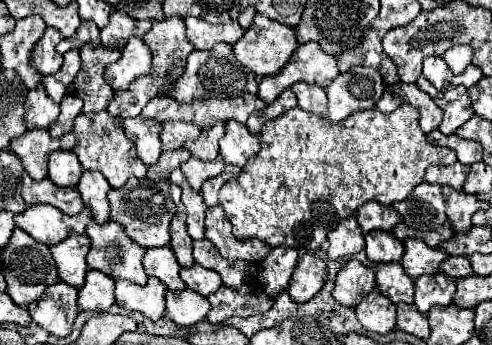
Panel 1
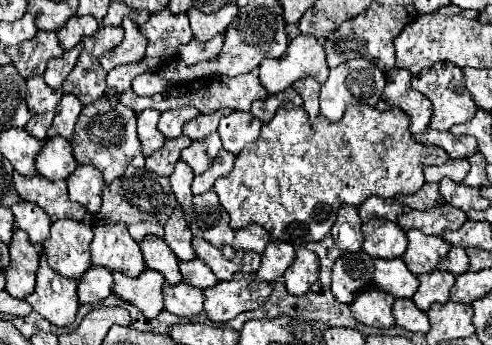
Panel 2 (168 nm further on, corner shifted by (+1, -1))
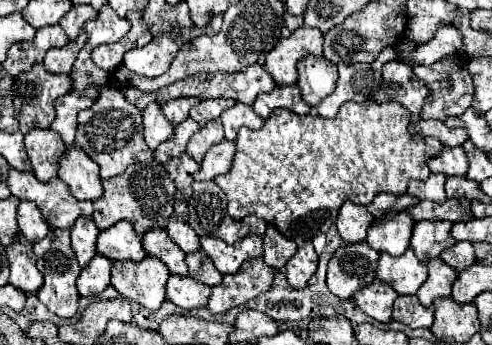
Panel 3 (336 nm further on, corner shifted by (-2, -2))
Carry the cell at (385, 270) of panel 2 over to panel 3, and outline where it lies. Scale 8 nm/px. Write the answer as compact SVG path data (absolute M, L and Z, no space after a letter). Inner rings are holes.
M410 248L402 256L380 254L378 258L376 278L392 286L398 294L416 294L416 290L426 282L426 276L426 264L418 262Z

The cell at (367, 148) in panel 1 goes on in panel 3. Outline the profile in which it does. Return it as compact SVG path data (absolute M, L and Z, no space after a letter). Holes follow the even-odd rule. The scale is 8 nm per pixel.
M346 102L336 118L322 118L312 114L296 114L286 108L274 110L260 130L240 128L236 138L236 154L230 172L214 178L228 198L228 214L234 220L242 220L254 214L266 224L274 226L286 238L296 242L312 240L320 232L336 222L338 210L344 200L354 204L370 204L378 192L390 192L394 196L404 194L410 180L424 180L430 176L426 162L442 152L442 144L436 138L412 136L408 132L410 112L394 102L386 104L354 104Z

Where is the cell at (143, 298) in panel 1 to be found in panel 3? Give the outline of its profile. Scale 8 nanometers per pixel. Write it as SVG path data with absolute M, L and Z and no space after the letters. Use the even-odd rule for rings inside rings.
M146 256L142 262L114 262L112 286L122 298L134 300L148 310L158 310L166 300L168 266L162 260Z

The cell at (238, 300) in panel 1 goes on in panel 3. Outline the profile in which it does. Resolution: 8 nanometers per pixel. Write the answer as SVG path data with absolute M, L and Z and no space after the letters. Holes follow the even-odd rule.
M254 258L244 262L236 274L224 276L220 286L212 288L208 298L208 310L212 314L226 314L228 310L246 304L262 292L268 292L274 282L274 270L262 262L262 258Z

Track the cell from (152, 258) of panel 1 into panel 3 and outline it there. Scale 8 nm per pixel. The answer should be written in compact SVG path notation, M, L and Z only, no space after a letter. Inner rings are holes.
M148 230L142 236L142 246L146 250L146 254L162 260L172 274L184 278L188 276L188 266L184 262L184 254L178 248L176 242L172 242L166 234L166 230Z

